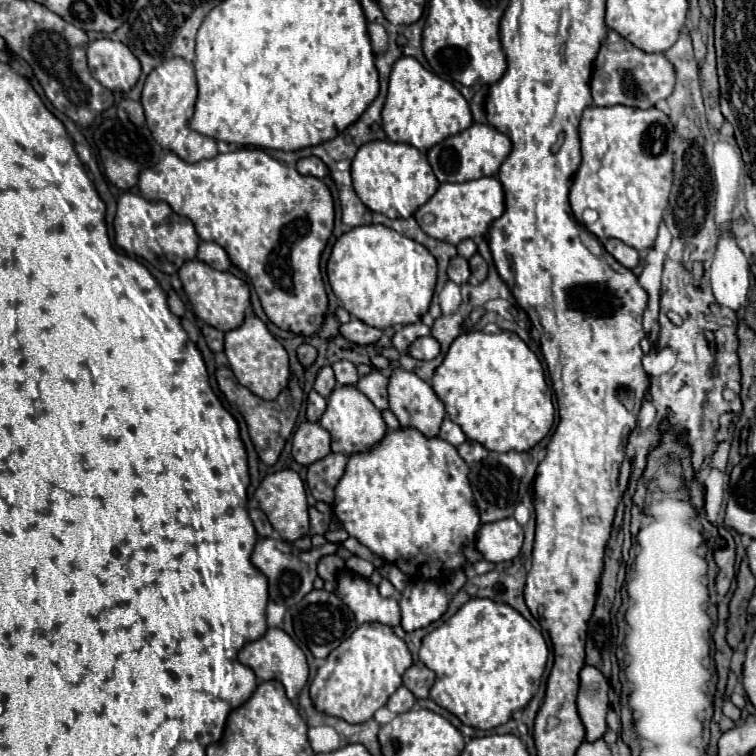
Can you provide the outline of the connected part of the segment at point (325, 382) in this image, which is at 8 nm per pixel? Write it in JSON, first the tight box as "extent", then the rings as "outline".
{"extent":[313,365,337,397],"outline":[[[327,365],[327,367],[321,367],[319,373],[317,373],[317,379],[315,379],[315,385],[313,389],[321,395],[321,397],[329,397],[331,391],[335,389],[337,381],[335,381],[335,375],[333,375],[333,369]]]}

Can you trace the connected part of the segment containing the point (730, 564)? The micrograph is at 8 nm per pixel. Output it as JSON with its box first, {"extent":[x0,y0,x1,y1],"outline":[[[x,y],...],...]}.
{"extent":[713,529,735,595],"outline":[[[721,529],[719,533],[727,541],[727,547],[717,549],[713,553],[713,559],[715,559],[717,567],[719,567],[715,587],[717,587],[719,595],[725,595],[729,591],[729,585],[731,585],[733,577],[735,577],[735,543],[733,543],[733,537],[731,537],[731,533],[727,529]]]}

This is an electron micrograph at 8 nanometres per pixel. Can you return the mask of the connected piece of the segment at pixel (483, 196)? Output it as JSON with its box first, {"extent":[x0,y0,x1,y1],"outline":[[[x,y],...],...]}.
{"extent":[415,177,503,245],"outline":[[[481,177],[465,183],[441,183],[437,193],[415,211],[415,219],[429,237],[457,245],[463,239],[485,235],[489,225],[503,213],[503,199],[503,187],[497,177]]]}

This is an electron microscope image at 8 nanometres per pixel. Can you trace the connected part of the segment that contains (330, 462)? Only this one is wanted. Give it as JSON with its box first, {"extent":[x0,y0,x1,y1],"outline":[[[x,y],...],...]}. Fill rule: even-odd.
{"extent":[307,451,347,505],"outline":[[[331,451],[327,457],[307,467],[307,485],[317,501],[323,501],[327,505],[333,503],[333,489],[343,477],[345,465],[347,465],[347,455]]]}

